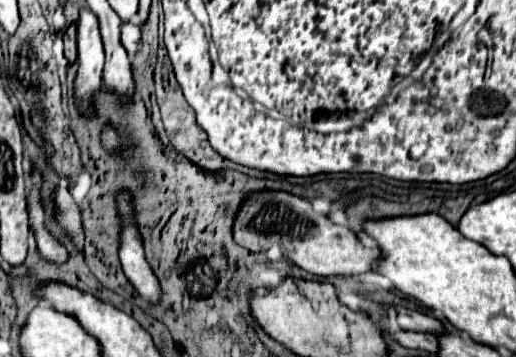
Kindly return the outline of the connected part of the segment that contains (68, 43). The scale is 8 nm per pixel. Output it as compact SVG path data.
M69 25L67 33L63 35L63 41L65 41L65 59L71 63L75 63L77 59L77 39L75 39L75 25Z

